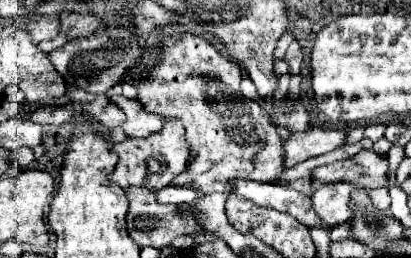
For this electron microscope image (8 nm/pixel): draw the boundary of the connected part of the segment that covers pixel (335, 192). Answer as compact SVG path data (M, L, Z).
M326 184L316 188L312 194L312 206L322 224L330 224L330 228L348 222L354 214L350 208L350 190L352 184Z

